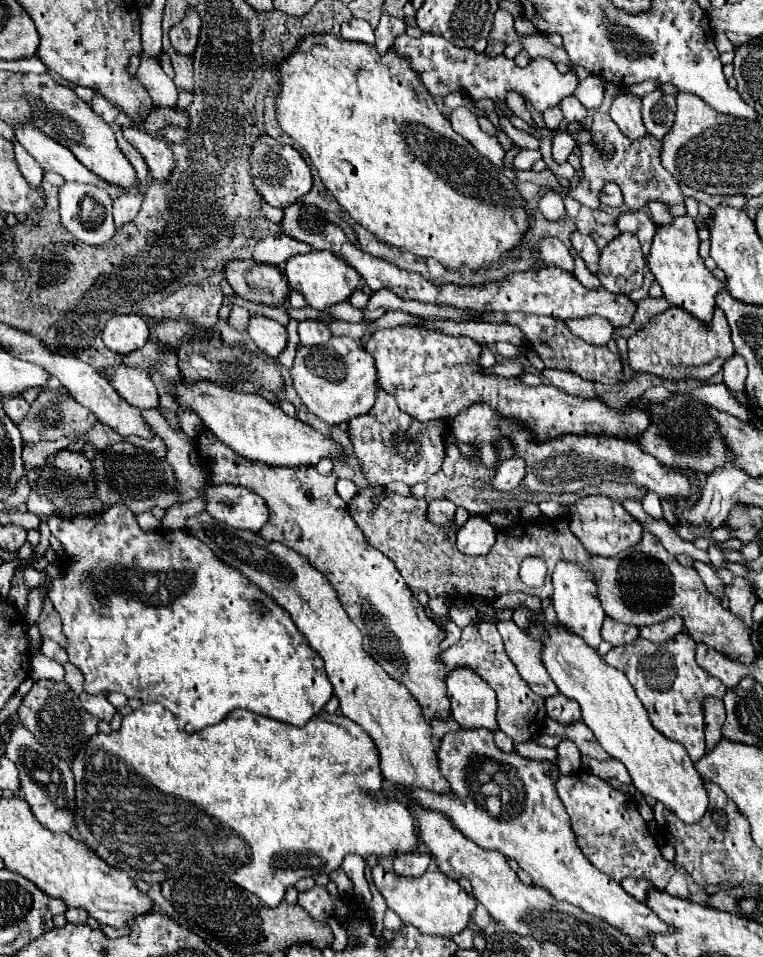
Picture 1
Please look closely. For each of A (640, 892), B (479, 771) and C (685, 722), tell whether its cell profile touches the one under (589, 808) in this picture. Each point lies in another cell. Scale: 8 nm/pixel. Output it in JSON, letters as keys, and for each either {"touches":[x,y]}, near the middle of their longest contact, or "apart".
{"A":{"touches":[640,878]},"B":{"touches":[575,836]},"C":"apart"}

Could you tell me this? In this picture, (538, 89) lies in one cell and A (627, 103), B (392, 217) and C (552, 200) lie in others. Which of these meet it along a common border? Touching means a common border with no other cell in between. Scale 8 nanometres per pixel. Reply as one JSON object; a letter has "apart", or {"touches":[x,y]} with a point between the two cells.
{"A":"apart","B":{"touches":[414,70]},"C":"apart"}

